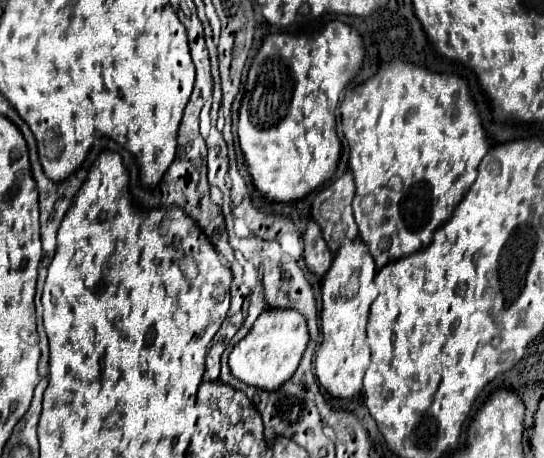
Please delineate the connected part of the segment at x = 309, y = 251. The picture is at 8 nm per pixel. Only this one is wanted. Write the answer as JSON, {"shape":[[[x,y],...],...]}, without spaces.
{"shape":[[[310,218],[308,224],[306,224],[306,234],[304,234],[304,258],[306,258],[306,264],[308,268],[318,276],[322,278],[324,272],[328,270],[328,264],[332,262],[332,252],[320,232],[320,226]]]}

